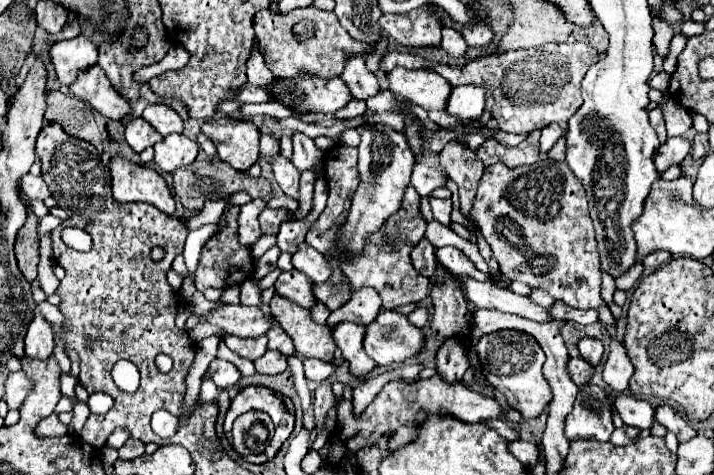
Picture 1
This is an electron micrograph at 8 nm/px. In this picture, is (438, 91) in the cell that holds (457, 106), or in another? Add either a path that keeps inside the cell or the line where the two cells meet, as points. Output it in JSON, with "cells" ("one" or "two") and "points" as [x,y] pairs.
{"cells":"two","points":[[452,87],[451,95],[449,96],[446,105],[446,113],[448,113],[448,115],[451,118],[462,121],[463,124]]}

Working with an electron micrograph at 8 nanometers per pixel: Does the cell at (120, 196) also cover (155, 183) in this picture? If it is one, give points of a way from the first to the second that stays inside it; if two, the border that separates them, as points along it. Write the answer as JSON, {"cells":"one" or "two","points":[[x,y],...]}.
{"cells":"one","points":[[140,197]]}

